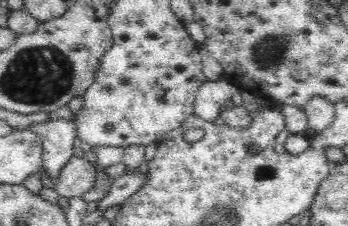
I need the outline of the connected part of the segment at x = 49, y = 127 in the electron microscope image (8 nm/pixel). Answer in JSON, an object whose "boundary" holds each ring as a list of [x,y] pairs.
{"boundary":[[[49,119],[33,125],[33,131],[41,137],[43,153],[43,171],[50,175],[54,185],[57,183],[63,166],[73,156],[74,141],[77,136],[73,119]]]}

